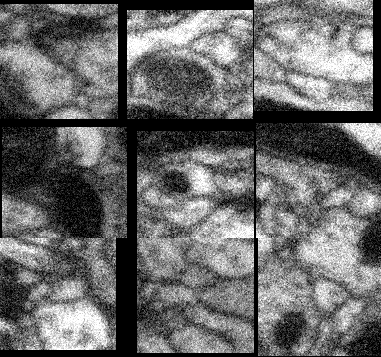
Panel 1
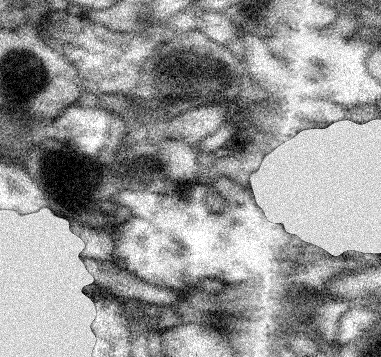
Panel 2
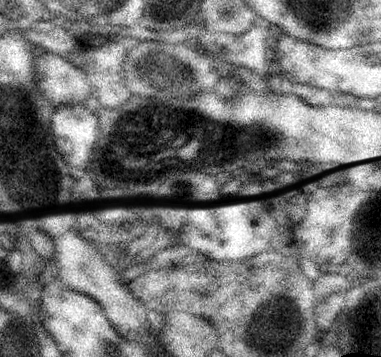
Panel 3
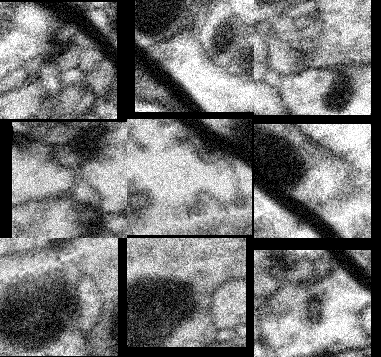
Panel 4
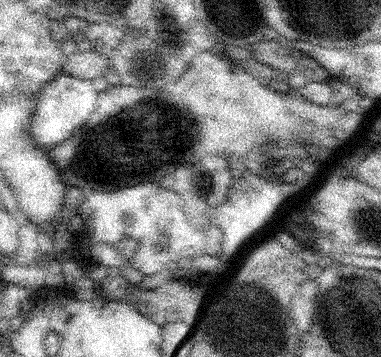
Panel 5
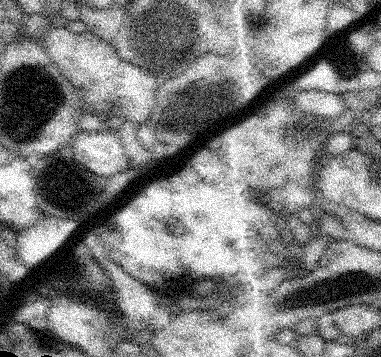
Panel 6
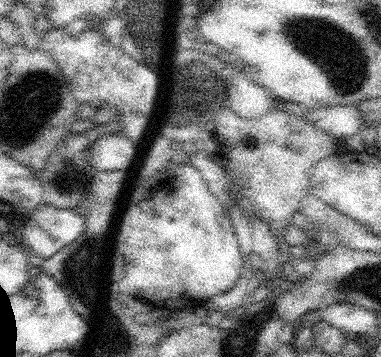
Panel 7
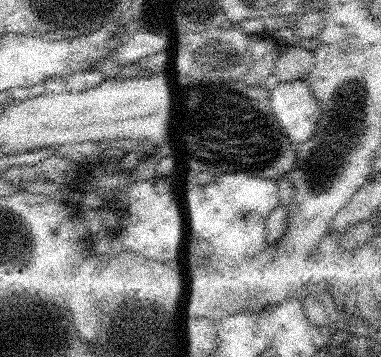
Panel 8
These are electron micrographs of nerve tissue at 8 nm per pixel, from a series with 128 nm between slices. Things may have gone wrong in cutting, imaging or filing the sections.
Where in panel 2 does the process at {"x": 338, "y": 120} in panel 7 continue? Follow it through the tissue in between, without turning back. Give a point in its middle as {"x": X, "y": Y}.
{"x": 326, "y": 113}

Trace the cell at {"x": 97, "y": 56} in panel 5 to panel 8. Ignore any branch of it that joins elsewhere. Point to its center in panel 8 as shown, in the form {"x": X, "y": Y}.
{"x": 295, "y": 65}

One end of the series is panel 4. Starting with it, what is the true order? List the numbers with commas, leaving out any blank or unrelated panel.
4, 5, 8, 3, 1, 2, 6, 7

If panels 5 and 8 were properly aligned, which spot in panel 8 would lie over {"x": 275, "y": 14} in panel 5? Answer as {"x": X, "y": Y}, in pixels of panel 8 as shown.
{"x": 124, "y": 6}

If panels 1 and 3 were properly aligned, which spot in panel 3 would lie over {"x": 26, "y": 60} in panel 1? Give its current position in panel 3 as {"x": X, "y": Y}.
{"x": 37, "y": 67}

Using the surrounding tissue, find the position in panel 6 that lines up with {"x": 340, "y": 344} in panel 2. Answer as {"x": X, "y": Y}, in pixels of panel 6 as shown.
{"x": 336, "y": 335}

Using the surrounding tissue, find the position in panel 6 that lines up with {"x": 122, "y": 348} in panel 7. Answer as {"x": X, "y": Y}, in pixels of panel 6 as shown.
{"x": 130, "y": 334}

